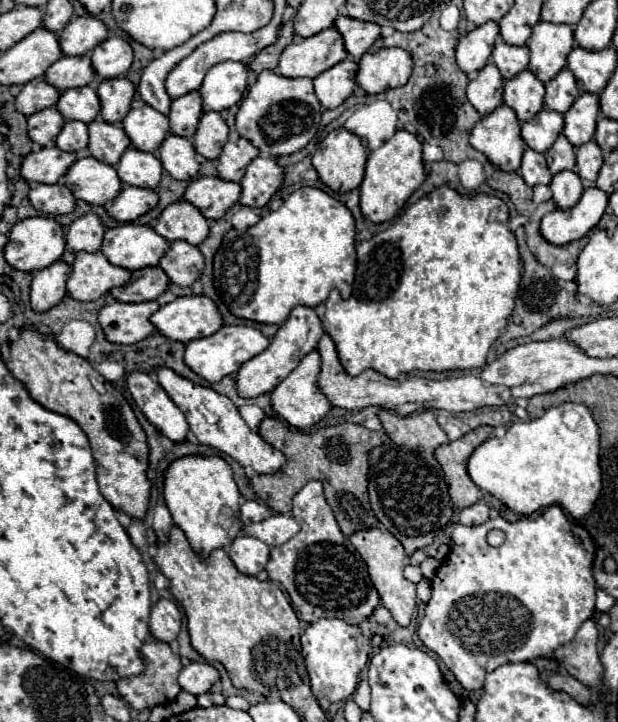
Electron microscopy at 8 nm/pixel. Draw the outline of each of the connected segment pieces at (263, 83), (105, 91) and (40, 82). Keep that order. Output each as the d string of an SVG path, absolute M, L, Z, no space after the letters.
M262 70L258 80L244 96L236 114L236 130L250 140L262 156L286 156L302 150L318 132L322 104L314 94L310 78L286 78L274 70Z
M126 76L102 80L98 88L98 96L102 102L102 118L110 124L120 124L130 110L134 92L134 84Z
M36 78L24 86L24 90L16 96L16 108L24 116L30 116L42 108L54 106L60 98L60 90L56 86L50 86L44 78Z

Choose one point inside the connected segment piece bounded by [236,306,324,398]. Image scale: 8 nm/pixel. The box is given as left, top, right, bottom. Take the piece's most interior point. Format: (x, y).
(299, 334)

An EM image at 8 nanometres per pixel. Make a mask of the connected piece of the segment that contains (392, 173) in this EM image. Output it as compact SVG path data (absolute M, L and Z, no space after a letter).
M398 130L390 140L386 140L378 150L370 152L366 162L366 174L360 184L360 208L364 218L372 222L392 220L398 210L404 208L406 200L420 184L426 180L424 160L422 160L422 142L416 134Z

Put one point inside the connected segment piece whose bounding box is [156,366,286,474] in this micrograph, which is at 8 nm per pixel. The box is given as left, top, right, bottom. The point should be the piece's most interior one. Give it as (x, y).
(215, 421)

